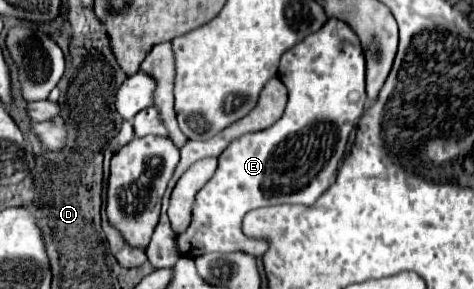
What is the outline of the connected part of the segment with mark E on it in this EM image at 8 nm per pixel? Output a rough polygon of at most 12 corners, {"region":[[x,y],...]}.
{"region":[[330,17],[288,49],[288,105],[196,193],[184,257],[266,243],[248,211],[312,205],[366,107],[358,35]]}

